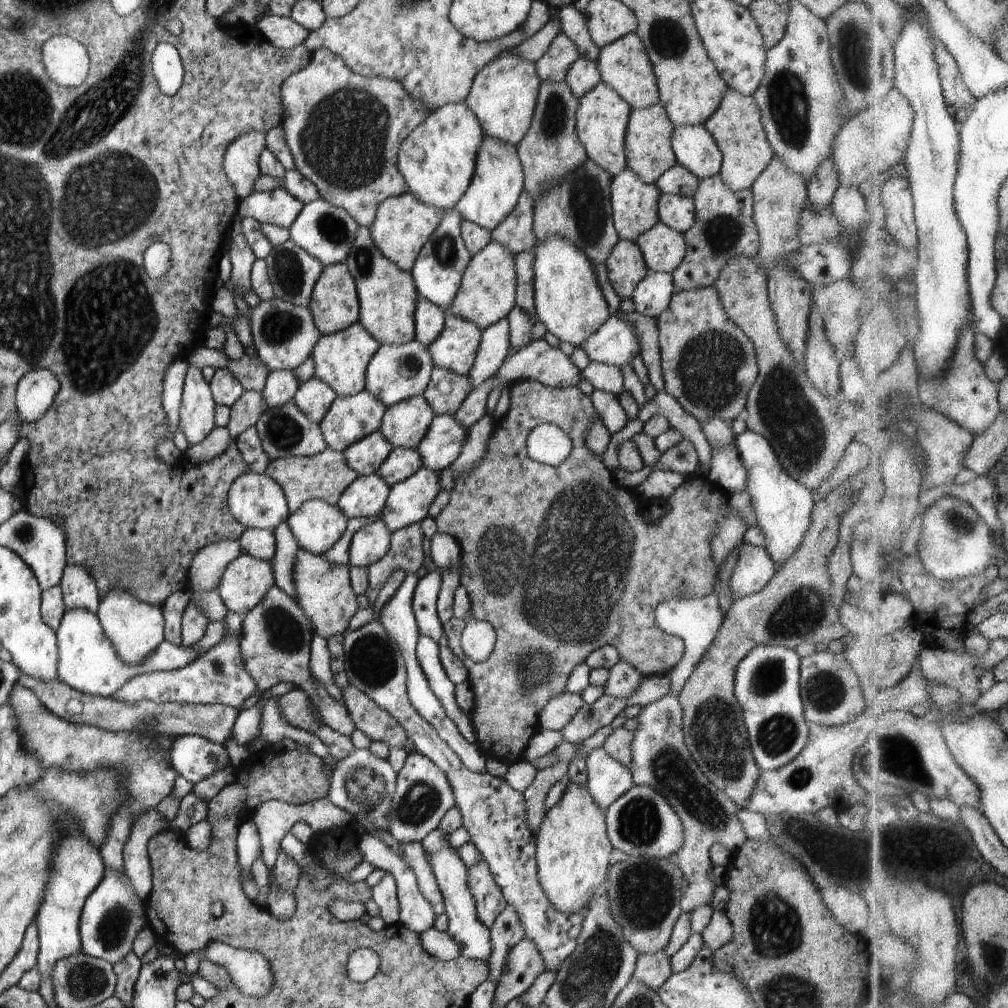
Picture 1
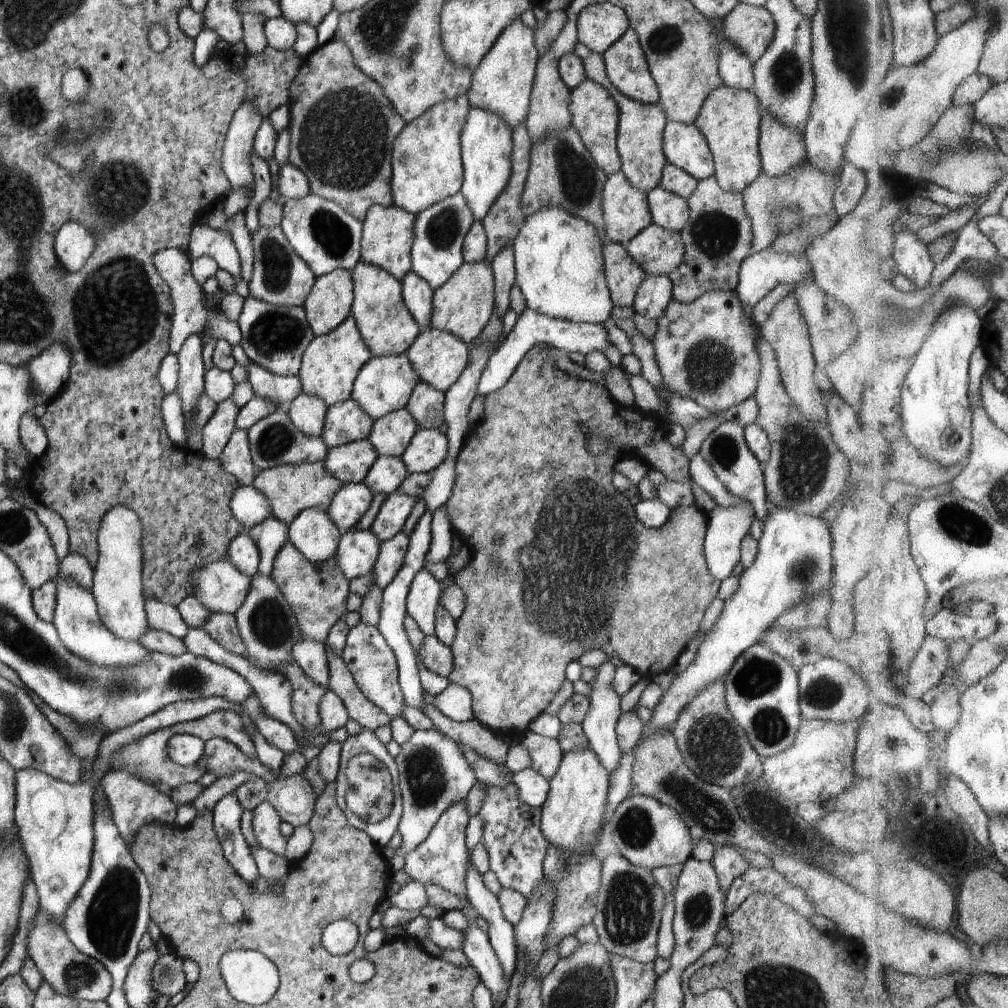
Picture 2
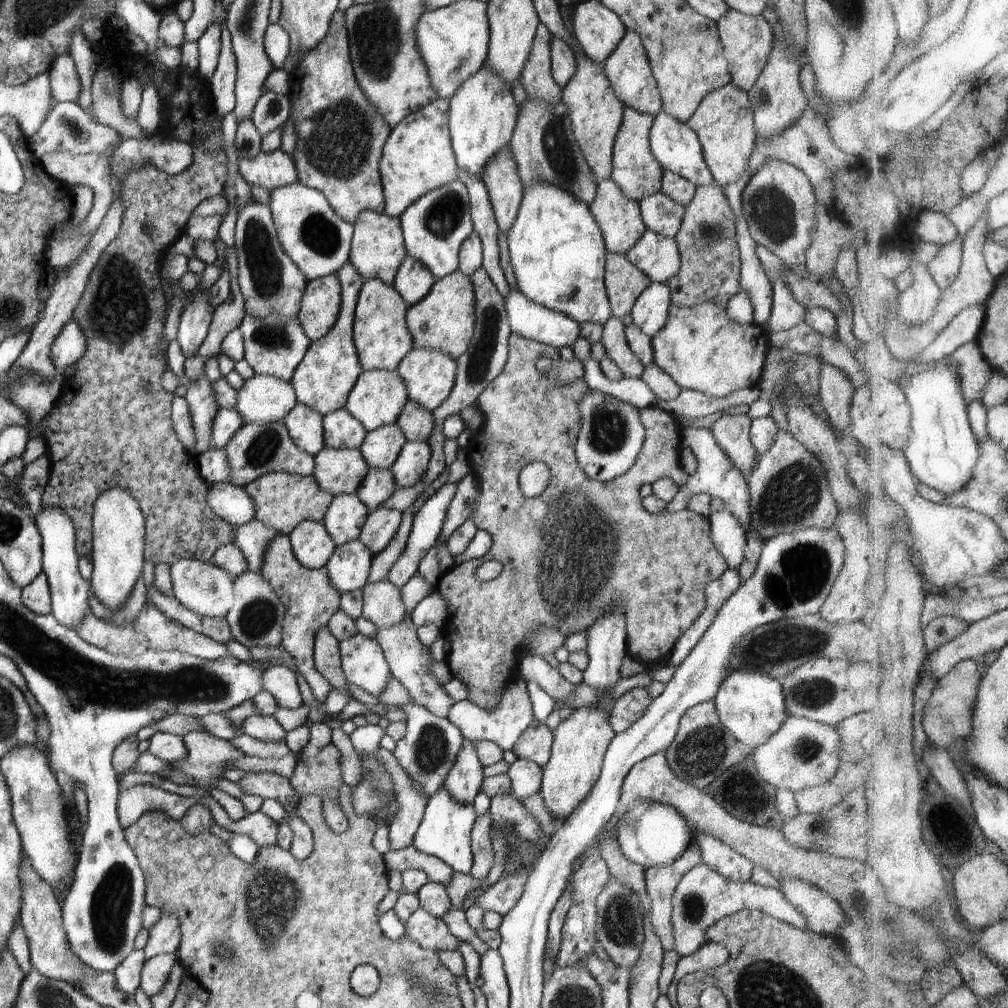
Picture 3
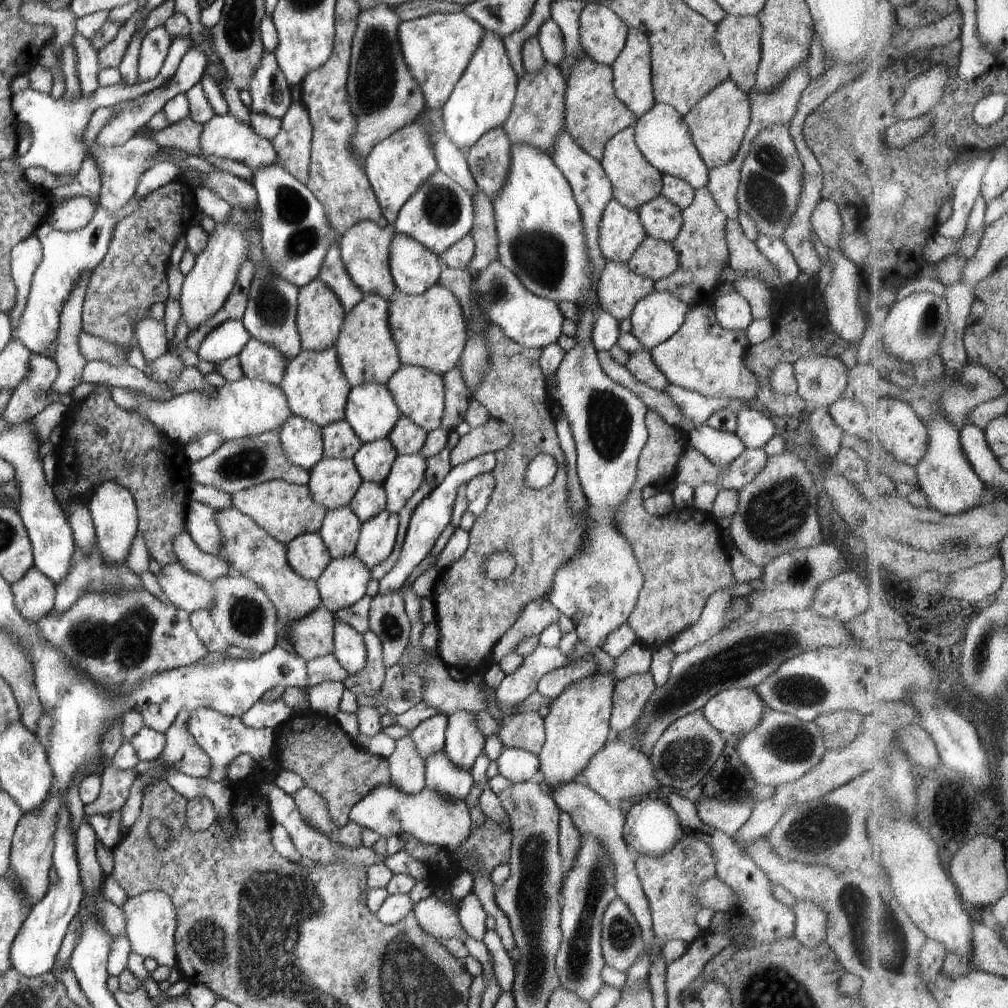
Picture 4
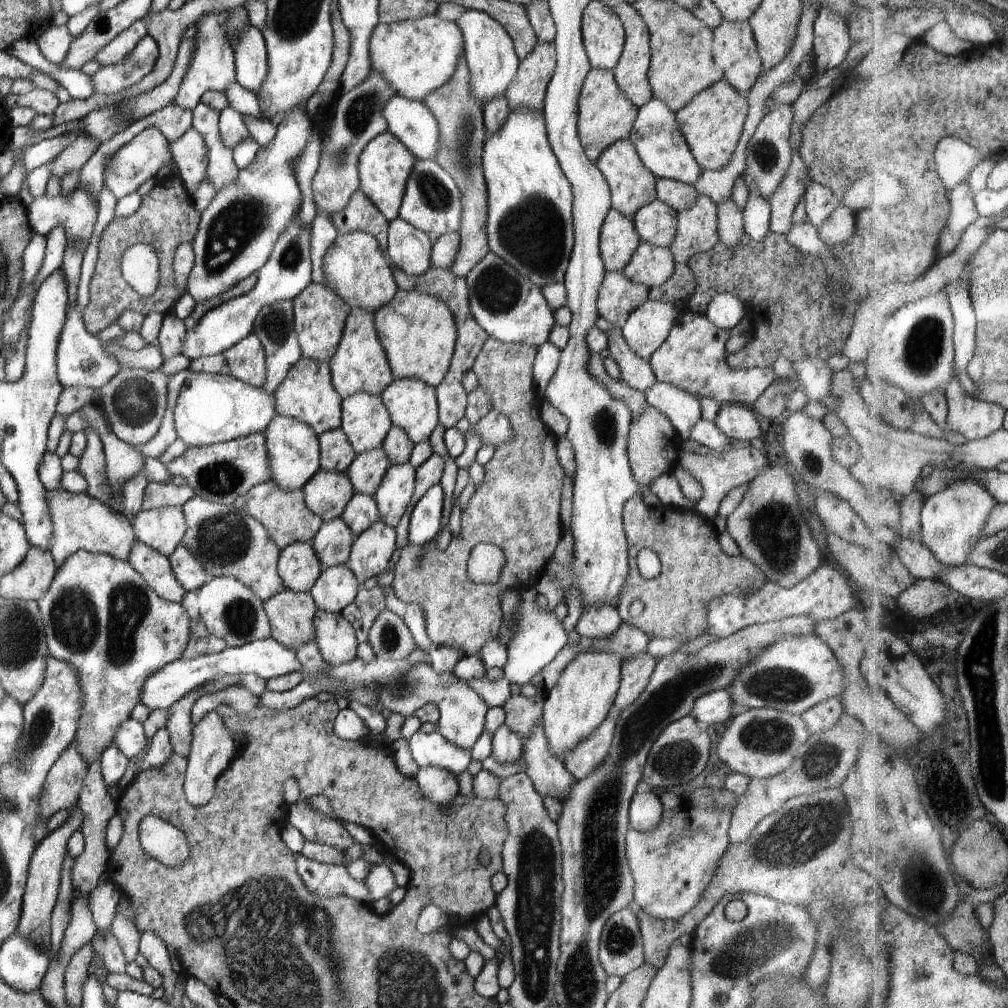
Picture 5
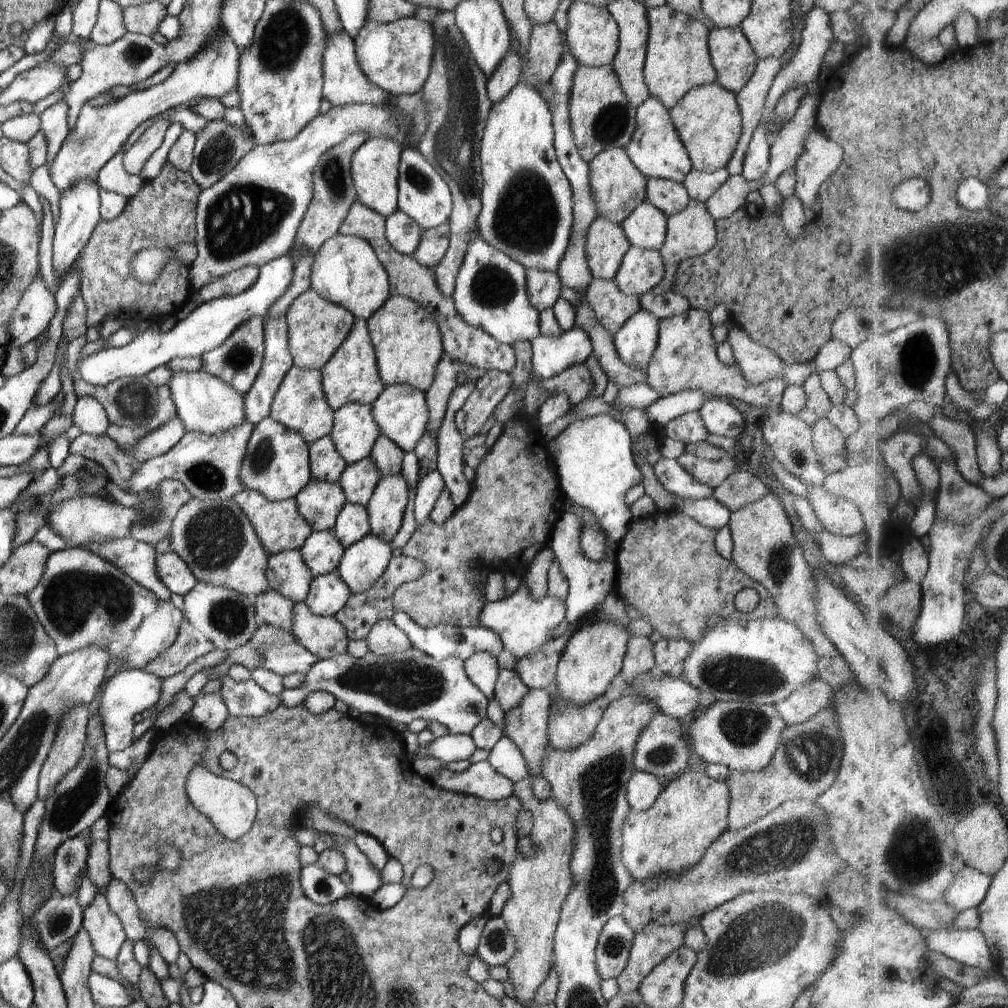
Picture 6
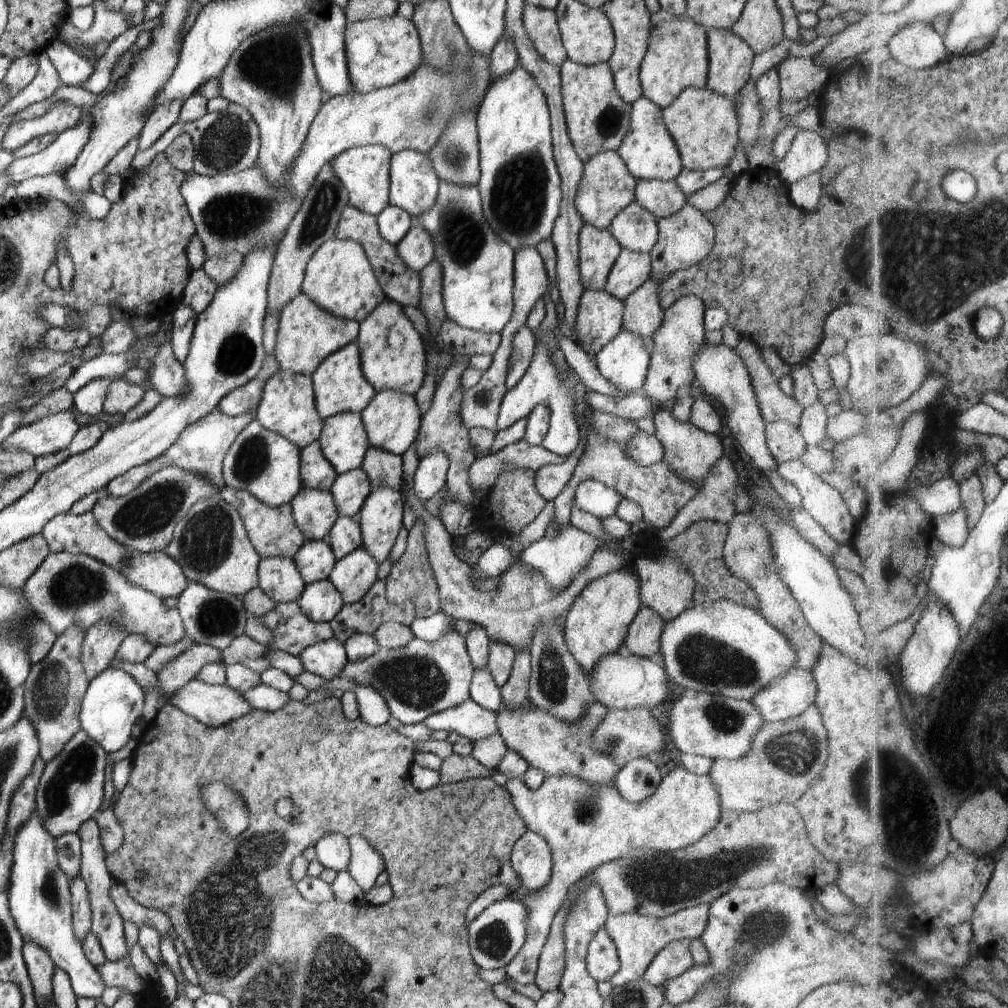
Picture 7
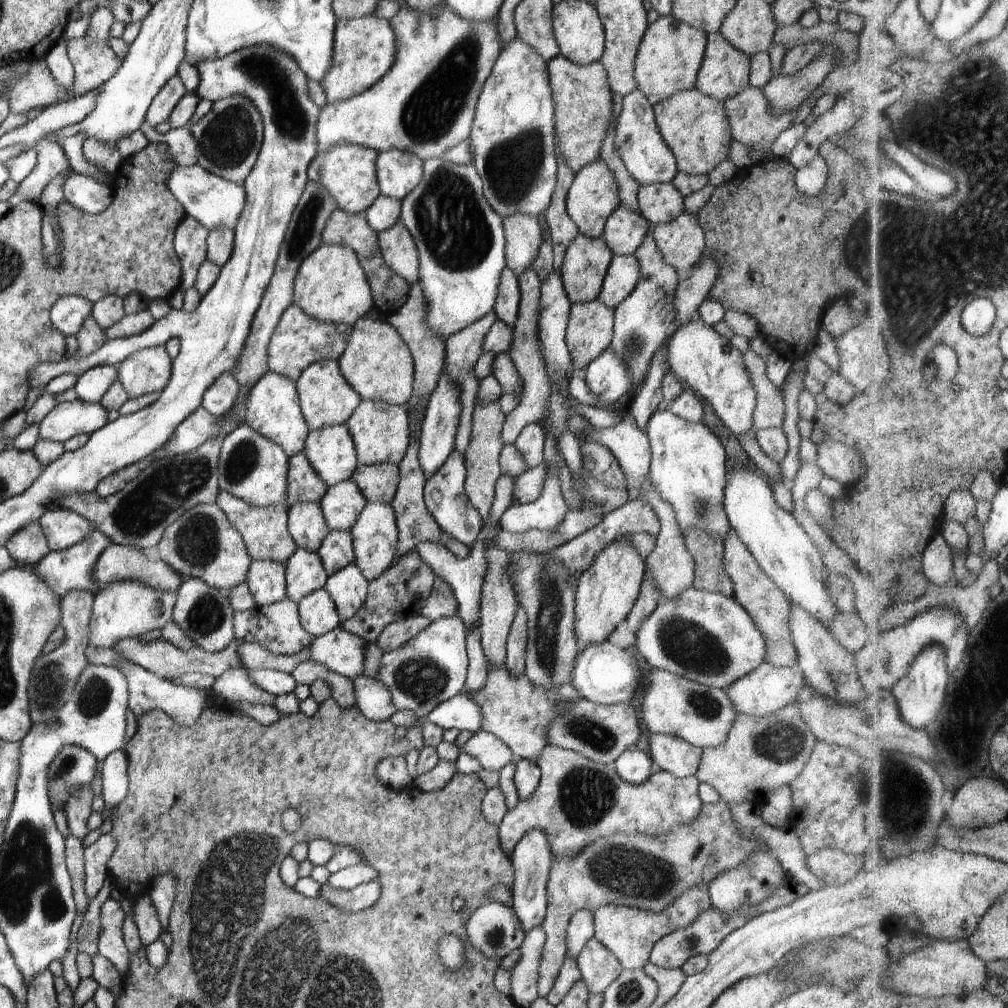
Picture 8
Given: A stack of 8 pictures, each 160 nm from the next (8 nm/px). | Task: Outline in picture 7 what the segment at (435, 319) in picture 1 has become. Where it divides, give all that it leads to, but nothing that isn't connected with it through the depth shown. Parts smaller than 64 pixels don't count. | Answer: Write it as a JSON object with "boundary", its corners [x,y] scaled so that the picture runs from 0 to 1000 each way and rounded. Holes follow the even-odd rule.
{"boundary":[[[386,200],[373,215],[377,234],[392,244],[404,233],[409,217],[405,210]]]}

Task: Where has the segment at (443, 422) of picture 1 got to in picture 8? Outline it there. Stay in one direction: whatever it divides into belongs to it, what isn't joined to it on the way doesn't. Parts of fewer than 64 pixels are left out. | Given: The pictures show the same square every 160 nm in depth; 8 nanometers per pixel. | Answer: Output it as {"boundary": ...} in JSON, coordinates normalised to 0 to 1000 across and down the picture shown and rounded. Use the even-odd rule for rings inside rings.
{"boundary":[[[364,498],[346,527],[350,536],[351,559],[365,577],[374,574],[393,552],[395,525],[389,503],[386,500]]]}

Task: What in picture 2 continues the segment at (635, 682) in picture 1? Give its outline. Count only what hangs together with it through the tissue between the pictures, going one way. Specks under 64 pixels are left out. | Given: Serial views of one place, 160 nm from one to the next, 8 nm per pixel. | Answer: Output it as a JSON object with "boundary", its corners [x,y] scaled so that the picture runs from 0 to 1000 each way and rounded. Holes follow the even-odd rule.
{"boundary":[[[603,654],[591,664],[591,675],[588,675],[585,680],[584,687],[584,701],[576,716],[577,722],[583,733],[583,739],[594,750],[595,756],[600,760],[602,769],[611,764],[614,759],[614,748],[616,744],[612,737],[612,728],[610,720],[614,713],[615,707],[615,689],[612,689],[612,685],[608,682],[608,673],[610,672],[610,663],[613,657],[610,658]]]}

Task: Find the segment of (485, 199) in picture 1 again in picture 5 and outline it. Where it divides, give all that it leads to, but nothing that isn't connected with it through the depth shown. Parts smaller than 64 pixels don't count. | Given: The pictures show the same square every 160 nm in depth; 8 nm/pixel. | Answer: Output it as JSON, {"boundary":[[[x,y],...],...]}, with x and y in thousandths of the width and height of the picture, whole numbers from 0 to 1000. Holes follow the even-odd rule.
{"boundary":[[[468,8],[458,12],[451,20],[452,26],[455,26],[459,38],[459,55],[461,56],[466,70],[466,89],[469,96],[480,105],[493,95],[500,94],[504,84],[510,79],[516,59],[512,54],[508,37],[494,24],[484,13],[478,13],[474,8]]]}

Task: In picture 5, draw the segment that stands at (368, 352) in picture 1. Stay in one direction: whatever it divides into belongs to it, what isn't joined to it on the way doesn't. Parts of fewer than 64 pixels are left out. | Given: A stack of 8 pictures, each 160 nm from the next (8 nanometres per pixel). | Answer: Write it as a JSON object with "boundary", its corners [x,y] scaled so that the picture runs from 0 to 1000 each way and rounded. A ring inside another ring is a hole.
{"boundary":[[[313,211],[309,227],[310,281],[322,282],[321,271],[318,267],[320,254],[335,233],[325,213]],[[300,354],[271,391],[274,412],[290,414],[305,421],[314,431],[337,425],[340,395],[328,380],[326,361]]]}

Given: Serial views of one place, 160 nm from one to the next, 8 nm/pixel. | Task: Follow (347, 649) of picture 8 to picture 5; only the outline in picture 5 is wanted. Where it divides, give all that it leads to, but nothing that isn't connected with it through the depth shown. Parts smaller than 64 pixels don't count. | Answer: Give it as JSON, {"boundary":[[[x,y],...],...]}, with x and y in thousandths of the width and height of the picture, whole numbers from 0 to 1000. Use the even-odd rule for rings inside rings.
{"boundary":[[[269,631],[262,635],[253,635],[237,642],[224,642],[220,647],[194,652],[188,656],[175,655],[162,661],[143,676],[139,686],[138,697],[152,703],[167,703],[184,688],[206,678],[212,673],[224,670],[245,670],[250,668],[261,674],[303,666],[296,655],[295,648],[274,637]]]}

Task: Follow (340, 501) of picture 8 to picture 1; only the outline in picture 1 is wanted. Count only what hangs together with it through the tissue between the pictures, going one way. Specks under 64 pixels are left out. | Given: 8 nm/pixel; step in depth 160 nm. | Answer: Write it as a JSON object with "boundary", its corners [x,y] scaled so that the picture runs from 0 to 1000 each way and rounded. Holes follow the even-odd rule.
{"boundary":[[[411,393],[383,407],[376,429],[390,444],[412,444],[423,433],[431,415],[431,407],[423,395]]]}

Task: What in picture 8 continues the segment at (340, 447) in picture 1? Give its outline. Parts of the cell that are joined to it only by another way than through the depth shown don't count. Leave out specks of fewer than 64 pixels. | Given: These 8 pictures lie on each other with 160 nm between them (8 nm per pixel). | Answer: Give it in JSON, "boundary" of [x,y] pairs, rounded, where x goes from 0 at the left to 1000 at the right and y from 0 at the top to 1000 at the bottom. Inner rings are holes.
{"boundary":[[[298,447],[286,455],[285,485],[283,503],[292,499],[316,499],[323,490],[324,480],[312,468],[306,460],[304,451]]]}

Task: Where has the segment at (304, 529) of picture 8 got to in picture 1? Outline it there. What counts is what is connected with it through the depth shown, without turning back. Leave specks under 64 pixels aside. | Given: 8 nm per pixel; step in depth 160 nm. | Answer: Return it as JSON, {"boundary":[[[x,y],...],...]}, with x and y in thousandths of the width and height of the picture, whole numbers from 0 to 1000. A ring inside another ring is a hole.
{"boundary":[[[374,428],[343,444],[340,452],[342,460],[357,473],[374,469],[389,446],[389,440]]]}

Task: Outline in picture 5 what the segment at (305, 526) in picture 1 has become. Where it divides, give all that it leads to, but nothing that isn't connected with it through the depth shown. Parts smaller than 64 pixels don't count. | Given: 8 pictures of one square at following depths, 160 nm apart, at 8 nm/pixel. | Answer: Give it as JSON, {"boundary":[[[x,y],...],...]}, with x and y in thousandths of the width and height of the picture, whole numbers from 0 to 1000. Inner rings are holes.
{"boundary":[[[298,537],[278,547],[275,566],[283,583],[293,588],[308,588],[319,567],[309,539]]]}

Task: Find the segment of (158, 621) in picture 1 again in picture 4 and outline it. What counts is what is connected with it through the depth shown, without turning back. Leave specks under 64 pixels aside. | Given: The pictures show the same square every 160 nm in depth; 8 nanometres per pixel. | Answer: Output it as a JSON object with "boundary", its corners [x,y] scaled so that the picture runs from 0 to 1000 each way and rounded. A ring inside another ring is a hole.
{"boundary":[[[111,475],[101,477],[91,488],[87,496],[88,507],[94,522],[95,540],[100,548],[101,557],[108,561],[125,556],[131,535],[136,526],[136,500],[131,490],[119,479]]]}

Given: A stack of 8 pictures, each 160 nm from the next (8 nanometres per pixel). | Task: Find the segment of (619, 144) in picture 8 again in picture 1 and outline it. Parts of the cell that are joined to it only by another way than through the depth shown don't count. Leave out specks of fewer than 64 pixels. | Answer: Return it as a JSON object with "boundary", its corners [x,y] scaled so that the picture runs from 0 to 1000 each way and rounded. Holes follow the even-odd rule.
{"boundary":[[[697,124],[671,126],[666,136],[666,147],[672,162],[683,167],[692,178],[713,174],[716,153]]]}

